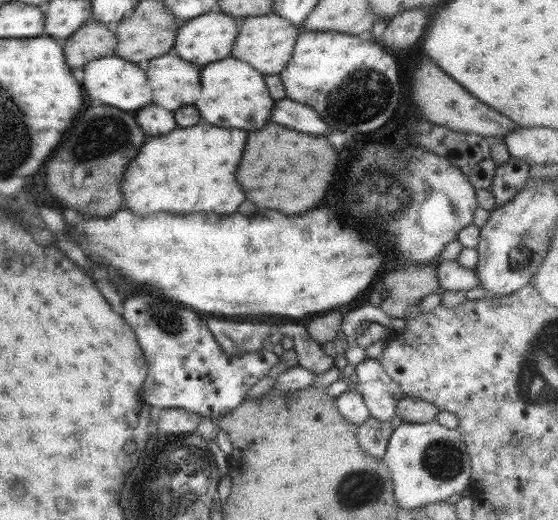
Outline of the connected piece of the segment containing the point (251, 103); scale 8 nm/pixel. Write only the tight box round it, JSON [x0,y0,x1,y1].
[194,56,273,129]

